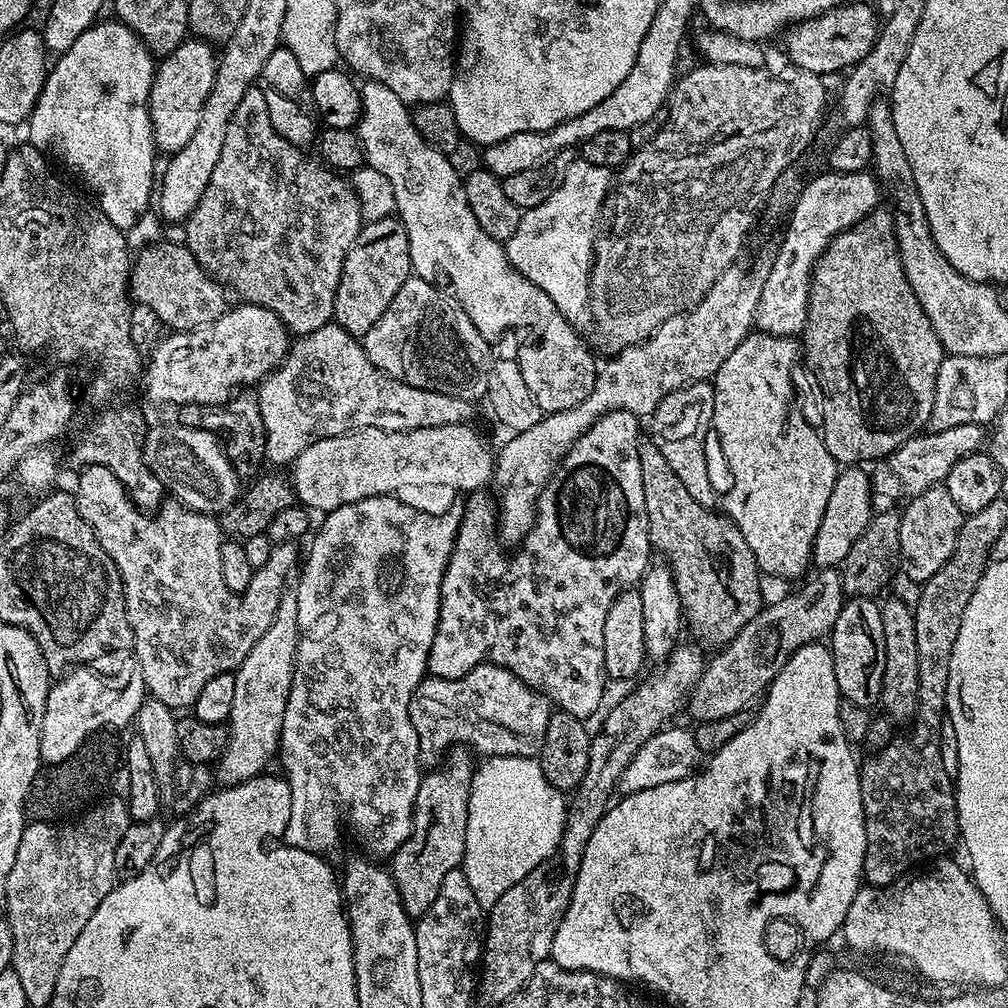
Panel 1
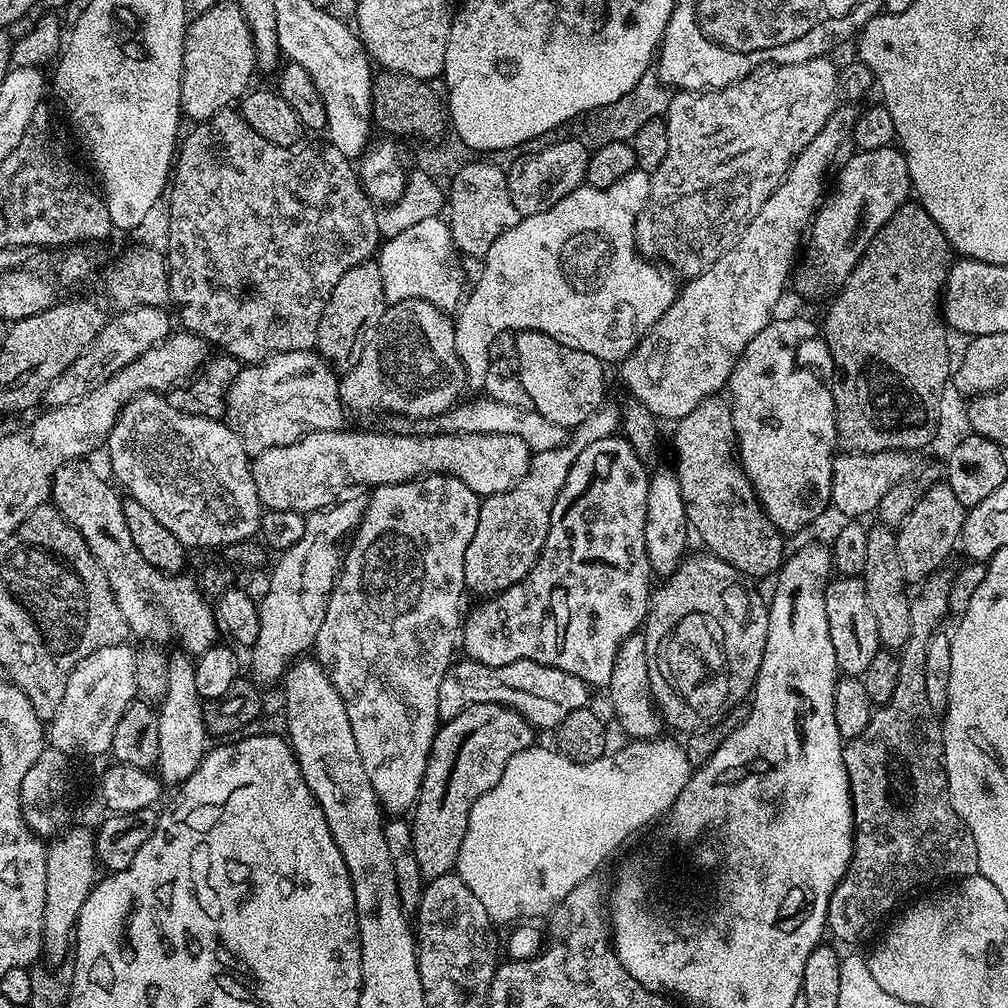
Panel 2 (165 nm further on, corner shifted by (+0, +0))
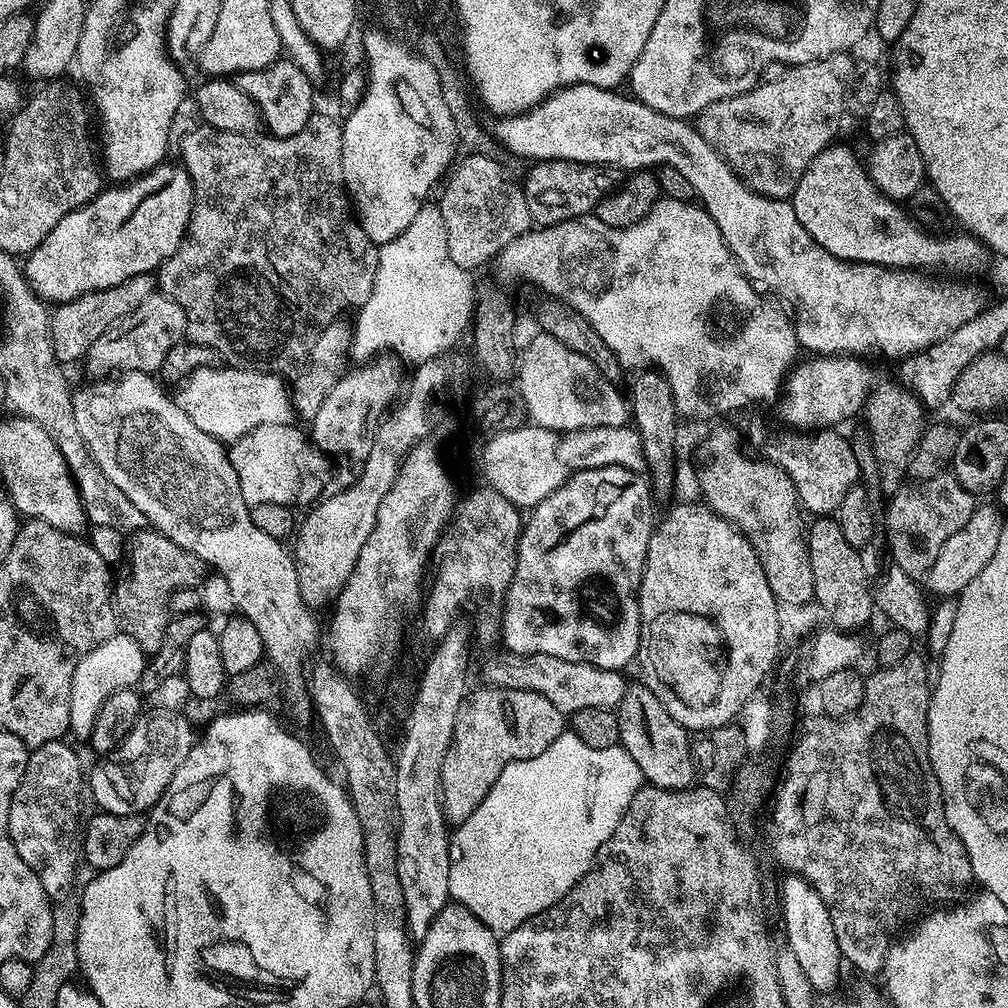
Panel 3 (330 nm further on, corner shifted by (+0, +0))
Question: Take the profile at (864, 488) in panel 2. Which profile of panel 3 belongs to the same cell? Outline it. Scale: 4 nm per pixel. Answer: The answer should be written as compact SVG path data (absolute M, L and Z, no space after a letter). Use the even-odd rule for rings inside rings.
M756 420L748 428L748 436L754 443L765 443L763 455L768 463L777 464L794 482L801 509L805 513L813 512L811 515L816 518L828 518L835 514L846 494L857 487L860 480L858 458L854 458L851 439L838 433L836 430L816 430L811 434L797 434L784 430L781 436L772 436L768 440L762 421Z

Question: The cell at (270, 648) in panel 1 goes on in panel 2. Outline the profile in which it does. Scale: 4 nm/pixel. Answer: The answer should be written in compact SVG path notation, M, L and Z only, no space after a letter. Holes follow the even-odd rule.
M363 499L340 500L329 508L321 508L319 512L307 513L306 531L302 533L302 538L298 538L290 550L279 553L277 560L280 561L268 580L268 589L258 600L258 638L250 649L250 676L257 685L283 681L289 664L303 657L307 653L304 651L315 645L318 630L322 630L322 618L326 618L332 587L342 571L342 541L364 517L364 505Z

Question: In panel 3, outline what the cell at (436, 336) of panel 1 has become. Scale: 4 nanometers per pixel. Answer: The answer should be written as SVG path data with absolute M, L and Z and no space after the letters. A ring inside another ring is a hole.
M384 354L345 372L342 379L334 386L334 390L326 394L326 402L322 402L322 410L318 410L318 414L310 421L312 443L332 458L352 456L355 452L363 453L366 448L364 423L367 420L379 421L389 411L393 401L401 395L406 376L400 373L400 367L402 364L399 359Z

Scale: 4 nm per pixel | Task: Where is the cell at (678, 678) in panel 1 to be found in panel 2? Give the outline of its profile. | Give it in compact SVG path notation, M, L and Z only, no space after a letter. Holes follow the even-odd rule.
M689 554L685 556L684 561L670 574L661 584L651 593L650 603L648 605L648 618L642 625L642 635L646 642L646 660L651 666L650 686L652 687L652 697L656 700L656 706L665 725L677 728L681 734L695 732L698 727L705 728L710 724L718 723L721 718L728 715L728 710L743 704L749 699L753 691L756 675L760 673L762 658L766 650L766 638L768 637L768 604L762 597L756 593L755 583L750 582L749 577L742 575L734 566L722 562L722 558L711 554L704 556L695 556Z

